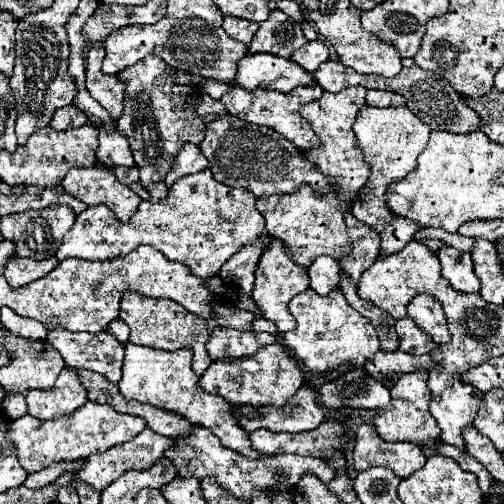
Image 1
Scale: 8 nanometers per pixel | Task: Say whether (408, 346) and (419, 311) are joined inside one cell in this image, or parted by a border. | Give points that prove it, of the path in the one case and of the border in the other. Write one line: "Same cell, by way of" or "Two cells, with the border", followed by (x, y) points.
Two cells, with the border (406, 315), (411, 317), (422, 331), (431, 335), (434, 341), (437, 341), (439, 344)

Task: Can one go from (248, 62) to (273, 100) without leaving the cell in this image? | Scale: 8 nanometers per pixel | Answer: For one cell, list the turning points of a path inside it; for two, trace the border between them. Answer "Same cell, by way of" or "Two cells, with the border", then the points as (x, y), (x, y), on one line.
Two cells, with the border (231, 86), (242, 87), (242, 89), (247, 89), (248, 91), (260, 88), (290, 93), (295, 88), (316, 84)

